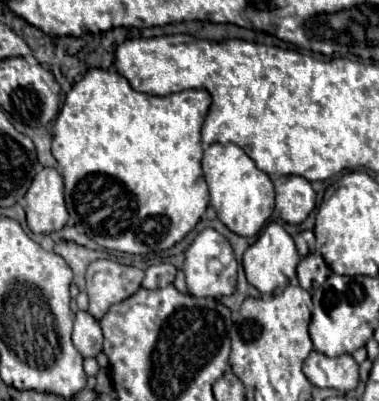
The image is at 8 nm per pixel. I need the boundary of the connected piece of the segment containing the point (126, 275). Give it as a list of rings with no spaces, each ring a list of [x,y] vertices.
[[[96,259],[86,271],[86,293],[90,299],[88,313],[96,321],[102,321],[110,305],[122,303],[140,289],[142,277],[142,269],[120,265],[110,259]]]

